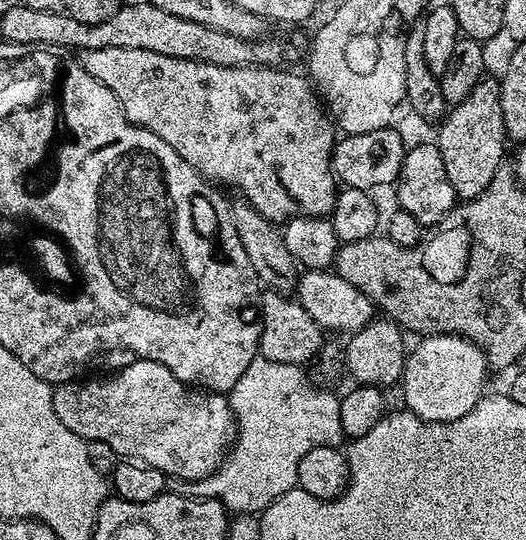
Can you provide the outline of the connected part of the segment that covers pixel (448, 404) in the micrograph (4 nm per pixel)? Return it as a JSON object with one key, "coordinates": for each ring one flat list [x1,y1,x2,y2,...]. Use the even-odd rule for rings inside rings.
{"coordinates":[[451,333,428,335,421,341,424,342,413,353,411,350,407,354,404,363,402,384,407,412,422,418,424,421,453,421,458,419,466,410,477,405,485,392,484,376,489,376,490,370,484,352,473,341,468,341,464,337,458,337]]}

